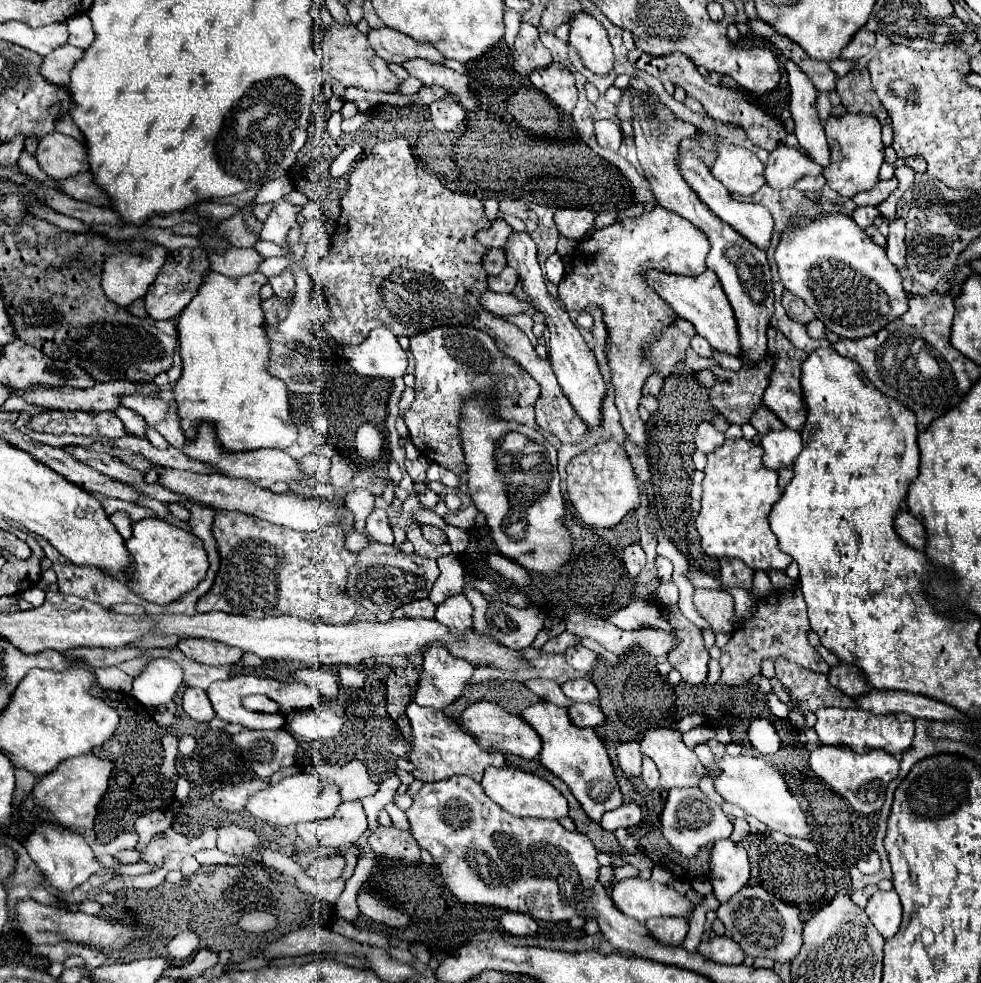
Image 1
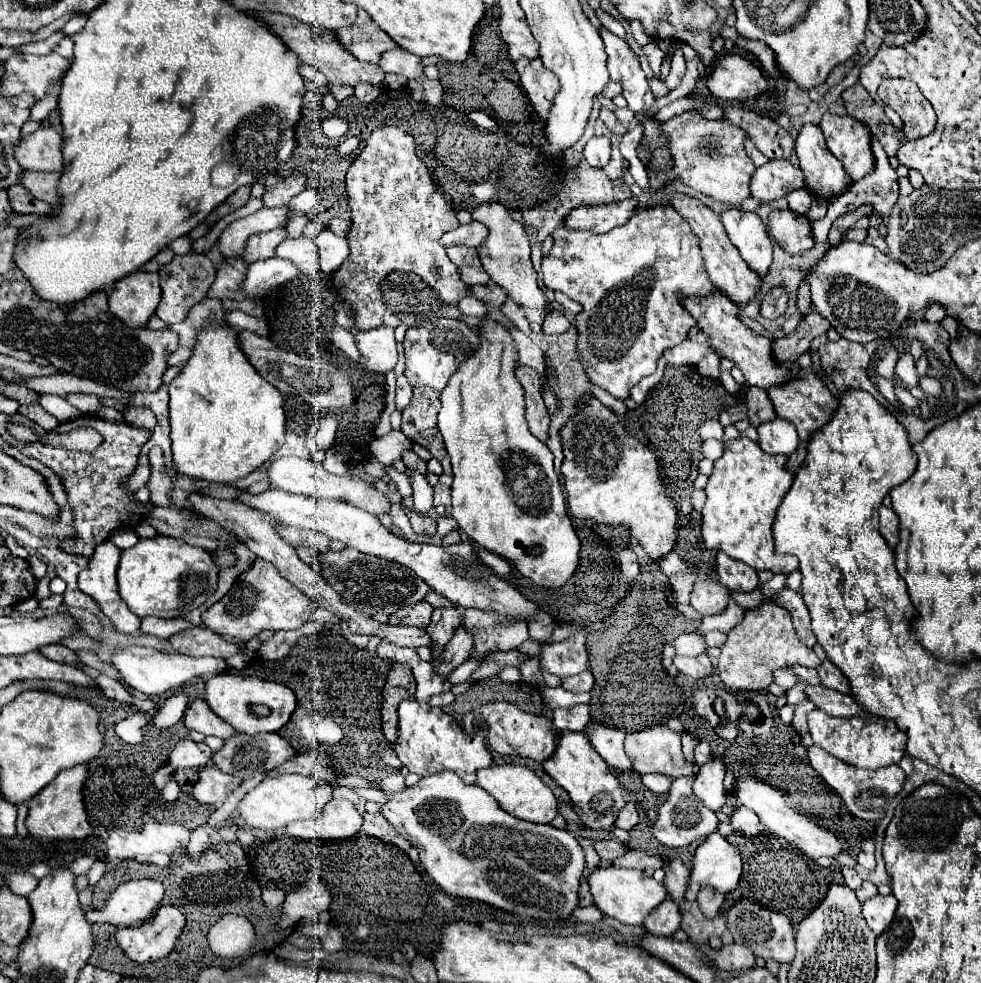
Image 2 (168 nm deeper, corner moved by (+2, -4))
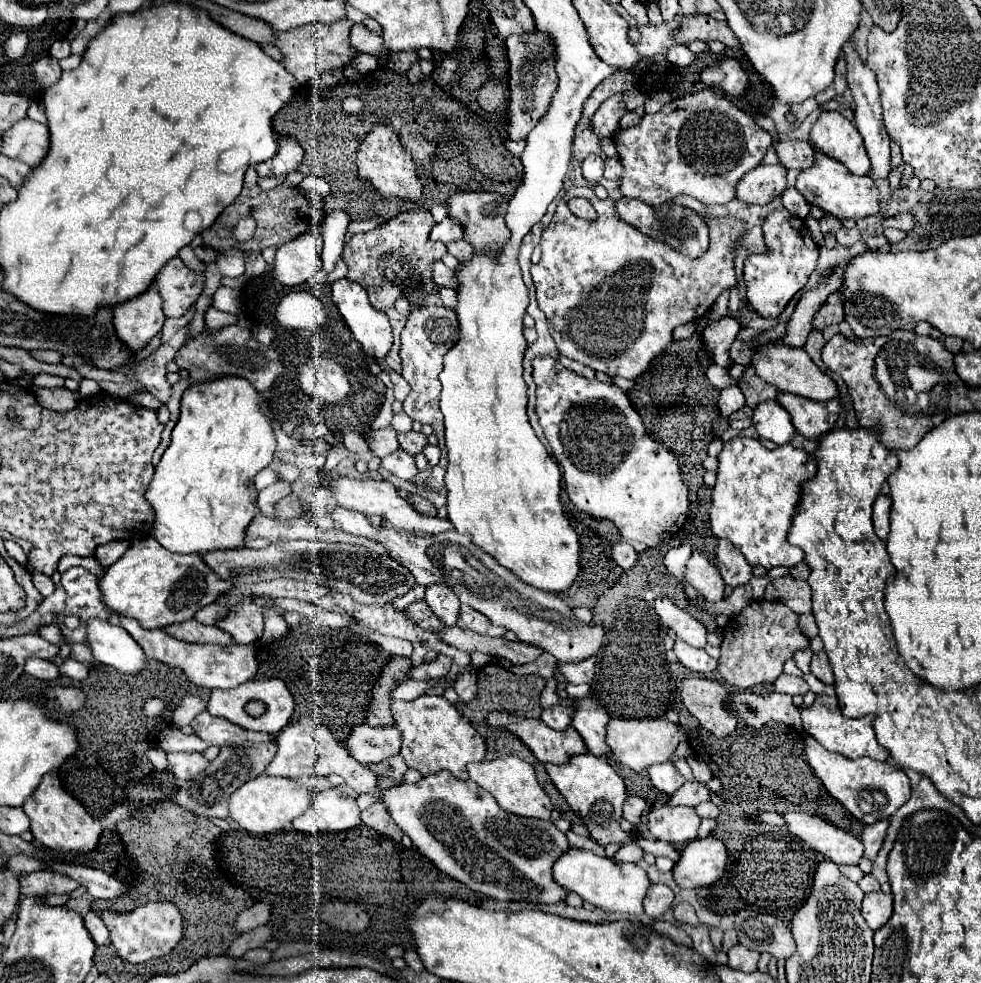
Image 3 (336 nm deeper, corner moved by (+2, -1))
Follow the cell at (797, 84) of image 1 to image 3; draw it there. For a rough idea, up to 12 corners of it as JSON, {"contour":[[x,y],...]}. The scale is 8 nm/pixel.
{"contour":[[815,149],[795,187],[811,205],[855,219],[879,213],[879,191]]}

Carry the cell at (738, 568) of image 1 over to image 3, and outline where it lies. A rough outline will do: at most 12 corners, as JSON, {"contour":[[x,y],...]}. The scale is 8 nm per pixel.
{"contour":[[721,539],[717,569],[727,585],[751,581],[753,567]]}

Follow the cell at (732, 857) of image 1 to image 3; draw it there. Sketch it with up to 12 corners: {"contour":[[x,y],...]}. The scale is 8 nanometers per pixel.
{"contour":[[709,835],[685,847],[673,867],[681,889],[723,877],[725,843]]}

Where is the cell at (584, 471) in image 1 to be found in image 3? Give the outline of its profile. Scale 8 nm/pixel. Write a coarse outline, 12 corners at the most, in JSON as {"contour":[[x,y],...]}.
{"contour":[[533,359],[571,503],[649,549],[685,523],[679,461],[615,385]]}

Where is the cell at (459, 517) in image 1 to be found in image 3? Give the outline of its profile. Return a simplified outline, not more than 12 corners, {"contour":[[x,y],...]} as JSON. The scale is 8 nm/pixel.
{"contour":[[325,477],[337,505],[381,515],[395,529],[437,535],[451,521],[427,517],[385,480]]}

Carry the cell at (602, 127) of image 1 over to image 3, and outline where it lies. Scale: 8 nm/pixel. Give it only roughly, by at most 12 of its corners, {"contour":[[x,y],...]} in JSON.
{"contour":[[591,153],[583,161],[583,177],[599,181],[603,177],[603,159]]}

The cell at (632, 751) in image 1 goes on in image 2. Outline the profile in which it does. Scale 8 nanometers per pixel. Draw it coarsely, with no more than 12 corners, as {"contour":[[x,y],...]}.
{"contour":[[587,724],[587,738],[611,768],[631,770],[625,732]]}

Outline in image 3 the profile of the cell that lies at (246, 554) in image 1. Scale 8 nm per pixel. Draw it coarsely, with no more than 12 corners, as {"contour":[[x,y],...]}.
{"contour":[[247,593],[229,605],[217,627],[241,645],[263,633],[271,597]]}

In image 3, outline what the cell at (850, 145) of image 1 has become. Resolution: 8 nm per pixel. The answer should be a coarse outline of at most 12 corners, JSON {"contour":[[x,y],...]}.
{"contour":[[823,111],[811,145],[867,175],[869,157],[857,127]]}

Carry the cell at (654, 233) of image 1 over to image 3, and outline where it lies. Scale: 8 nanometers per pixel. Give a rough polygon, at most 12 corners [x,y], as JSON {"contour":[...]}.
{"contour":[[573,215],[531,265],[561,355],[633,381],[737,287],[739,219],[689,259]]}

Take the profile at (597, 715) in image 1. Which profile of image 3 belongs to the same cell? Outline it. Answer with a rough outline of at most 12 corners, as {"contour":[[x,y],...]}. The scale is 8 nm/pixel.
{"contour":[[575,705],[543,709],[541,721],[563,731],[571,725]]}

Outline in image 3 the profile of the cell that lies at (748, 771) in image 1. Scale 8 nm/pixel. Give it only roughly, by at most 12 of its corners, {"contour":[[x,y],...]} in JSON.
{"contour":[[781,813],[789,833],[833,863],[857,863],[859,835],[825,817]]}

